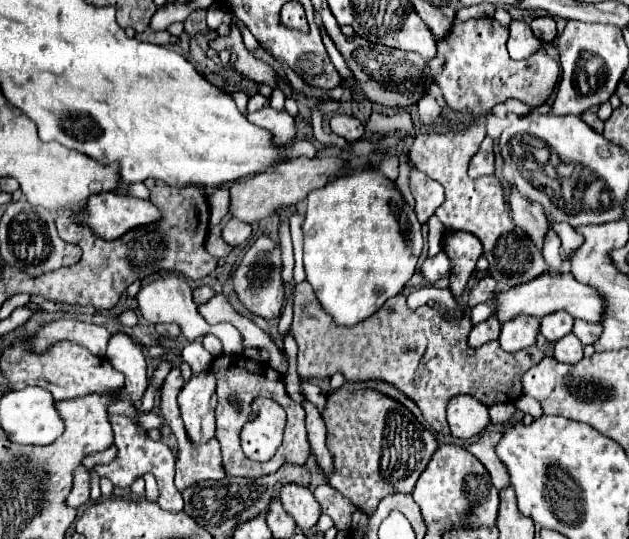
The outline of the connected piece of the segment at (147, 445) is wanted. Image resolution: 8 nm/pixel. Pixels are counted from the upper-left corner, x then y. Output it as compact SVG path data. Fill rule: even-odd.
M109 414L111 420L111 428L115 434L115 446L117 446L117 456L111 464L97 464L95 472L99 476L109 478L115 486L119 488L129 488L139 476L143 476L145 472L153 472L157 478L159 489L159 497L157 503L163 510L169 512L181 512L183 510L183 496L181 492L175 488L173 478L175 478L175 458L171 454L171 450L163 444L163 442L153 442L147 436L147 430L143 430L139 424L133 422L133 418L129 416L121 416L121 414Z

